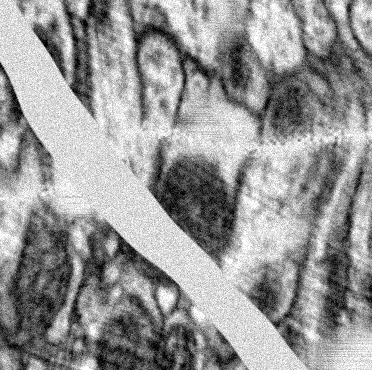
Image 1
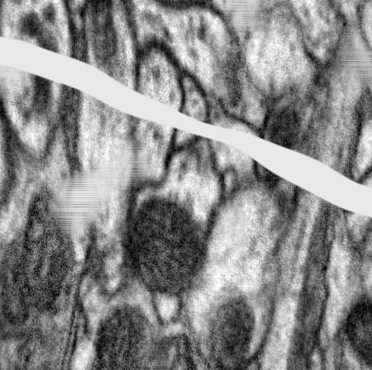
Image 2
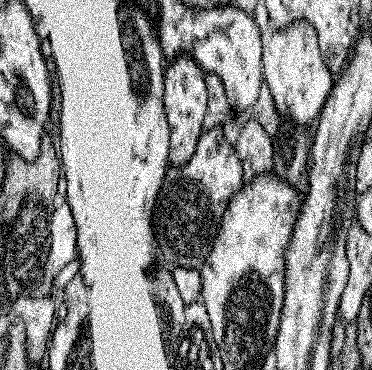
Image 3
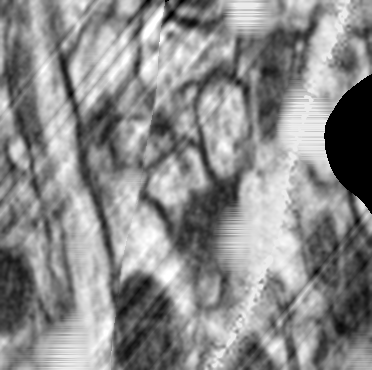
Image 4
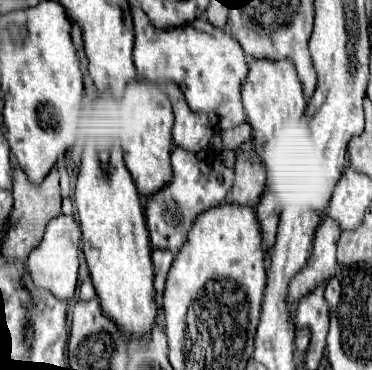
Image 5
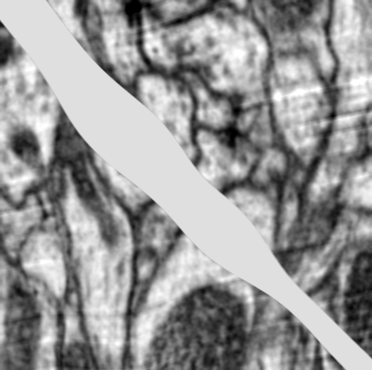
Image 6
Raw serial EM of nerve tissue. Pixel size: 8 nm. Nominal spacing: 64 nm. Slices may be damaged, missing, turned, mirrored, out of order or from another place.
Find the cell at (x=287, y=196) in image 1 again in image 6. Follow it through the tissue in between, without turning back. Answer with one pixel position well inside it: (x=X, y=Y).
(x=196, y=312)

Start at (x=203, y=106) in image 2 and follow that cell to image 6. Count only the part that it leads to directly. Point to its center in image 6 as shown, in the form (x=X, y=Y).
(x=214, y=112)

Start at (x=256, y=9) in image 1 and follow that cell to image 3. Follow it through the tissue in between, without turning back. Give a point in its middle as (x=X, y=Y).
(x=300, y=87)

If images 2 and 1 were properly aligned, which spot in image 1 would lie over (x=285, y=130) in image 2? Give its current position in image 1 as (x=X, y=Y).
(x=287, y=117)

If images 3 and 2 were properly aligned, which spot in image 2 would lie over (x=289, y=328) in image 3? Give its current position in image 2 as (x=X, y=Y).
(x=268, y=347)

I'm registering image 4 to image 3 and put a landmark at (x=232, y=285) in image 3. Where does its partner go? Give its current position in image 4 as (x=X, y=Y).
(x=157, y=292)

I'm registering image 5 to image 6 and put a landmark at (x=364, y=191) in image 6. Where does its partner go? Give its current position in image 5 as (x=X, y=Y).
(x=343, y=210)

